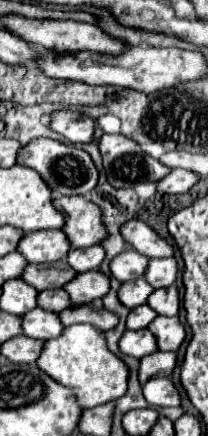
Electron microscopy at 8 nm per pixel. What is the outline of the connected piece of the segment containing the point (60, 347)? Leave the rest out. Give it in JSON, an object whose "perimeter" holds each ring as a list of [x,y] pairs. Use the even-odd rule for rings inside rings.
{"perimeter":[[[88,324],[68,326],[58,338],[46,340],[36,360],[36,366],[50,378],[54,378],[58,384],[76,390],[78,404],[82,408],[94,408],[112,402],[126,392],[126,382],[128,382],[126,364],[118,356],[108,352],[104,334]]]}

